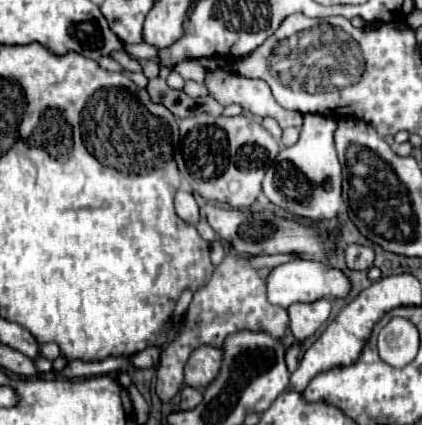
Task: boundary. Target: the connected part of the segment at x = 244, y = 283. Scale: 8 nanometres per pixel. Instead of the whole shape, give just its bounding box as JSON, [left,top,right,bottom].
[157,255,289,403]

